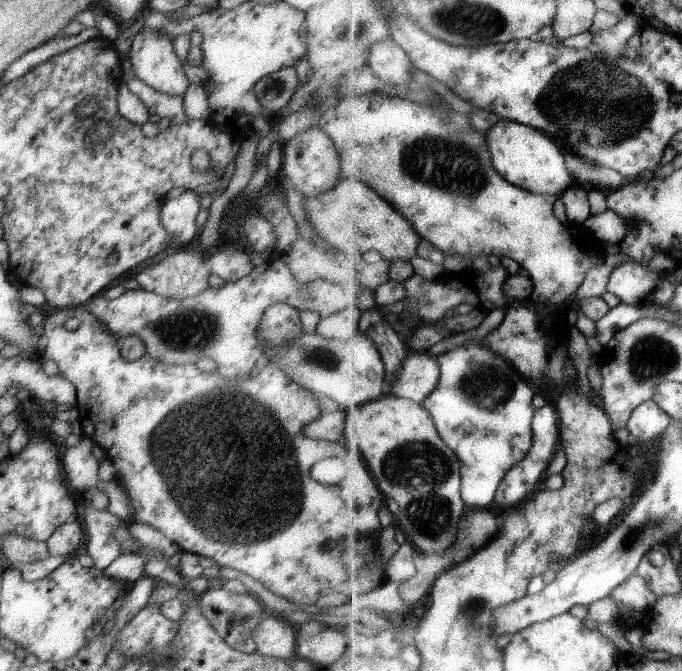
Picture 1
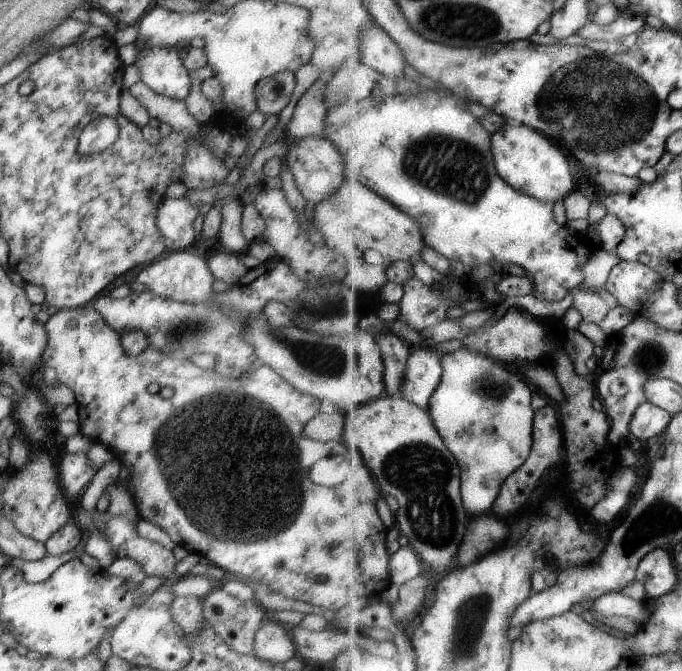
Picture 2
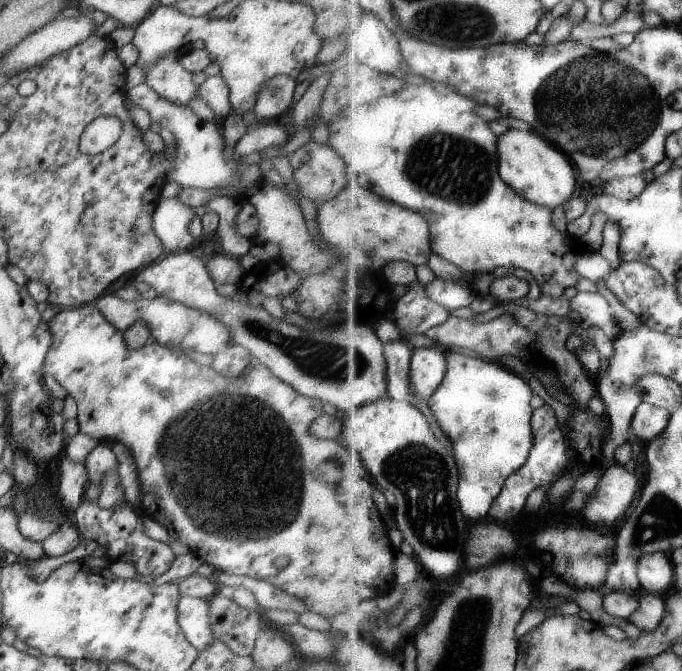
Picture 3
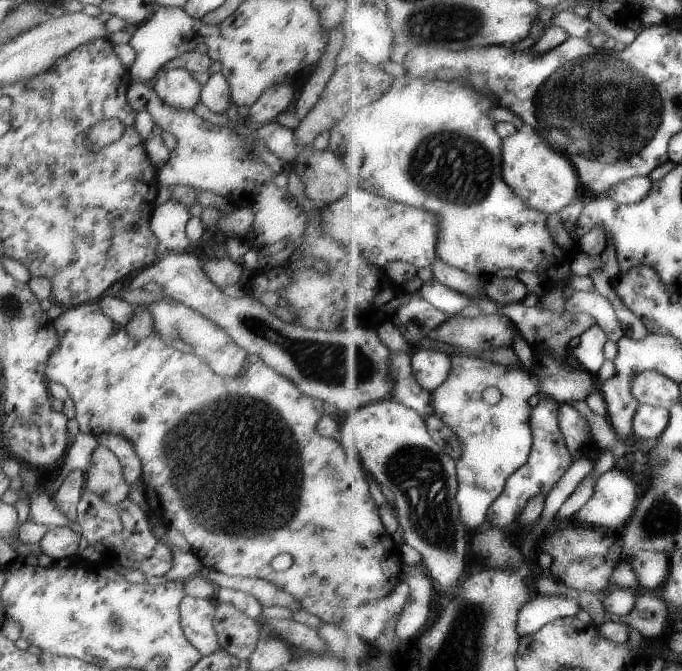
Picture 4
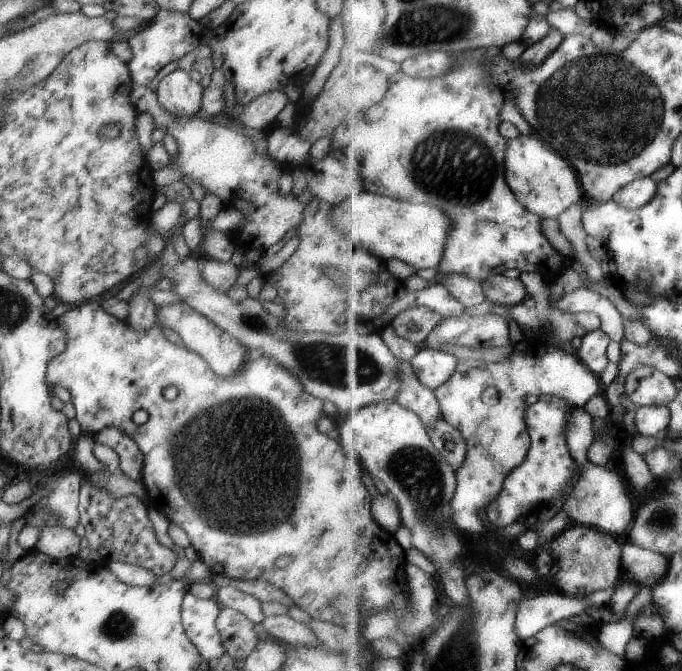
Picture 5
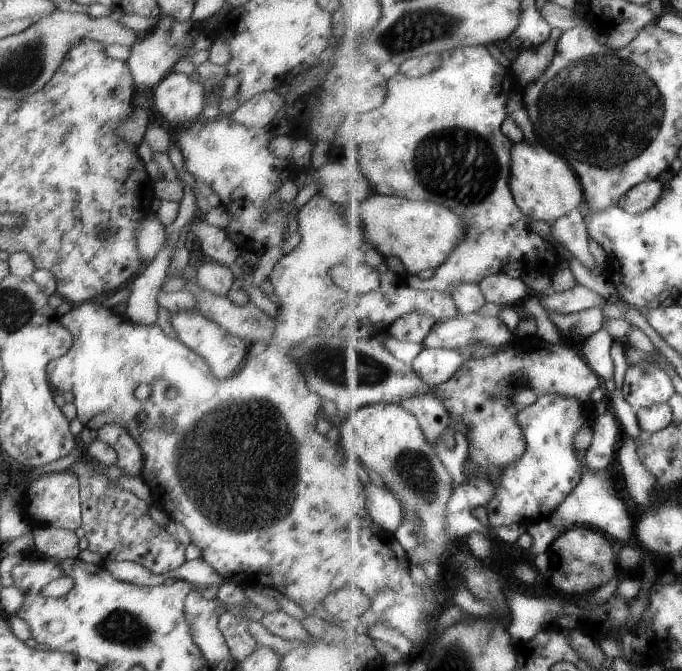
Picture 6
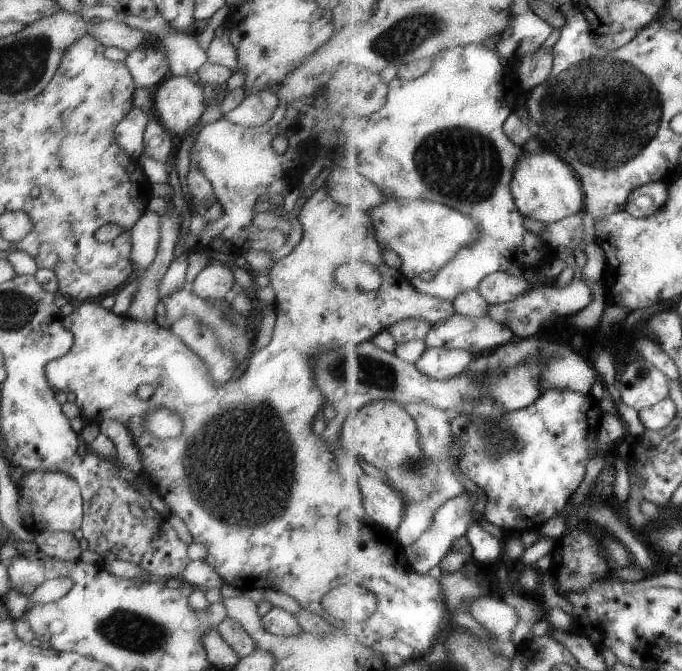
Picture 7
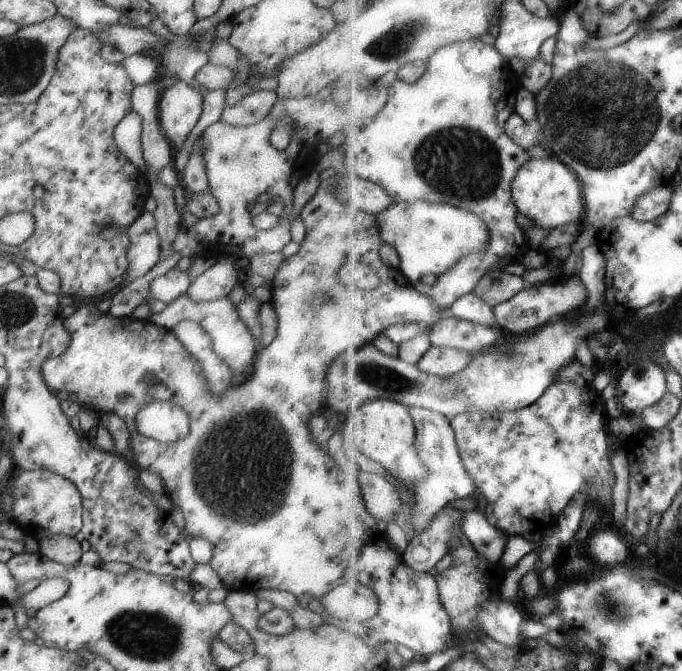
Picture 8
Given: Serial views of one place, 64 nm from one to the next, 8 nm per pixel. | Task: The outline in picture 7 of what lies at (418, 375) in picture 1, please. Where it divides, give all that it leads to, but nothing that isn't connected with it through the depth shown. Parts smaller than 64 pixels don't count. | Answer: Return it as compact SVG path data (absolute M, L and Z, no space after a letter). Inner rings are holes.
M429 347L415 364L427 376L437 380L447 380L462 374L476 357L472 351L465 349Z

